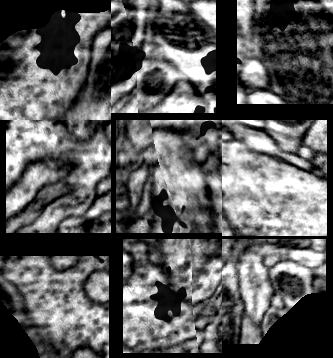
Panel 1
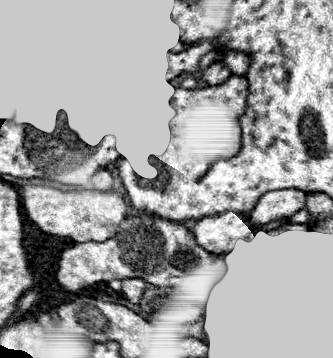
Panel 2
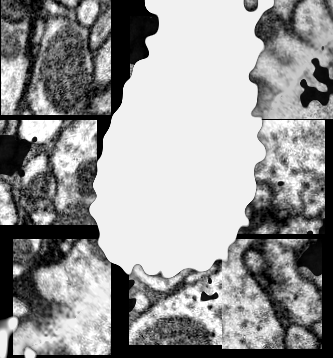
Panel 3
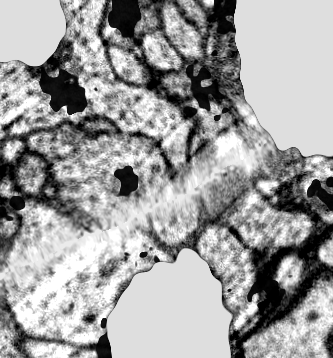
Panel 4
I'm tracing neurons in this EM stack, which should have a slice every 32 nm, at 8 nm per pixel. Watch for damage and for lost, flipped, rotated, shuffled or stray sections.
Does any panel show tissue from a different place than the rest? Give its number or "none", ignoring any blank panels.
1

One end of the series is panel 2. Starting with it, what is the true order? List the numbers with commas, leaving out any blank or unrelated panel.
2, 3, 4

